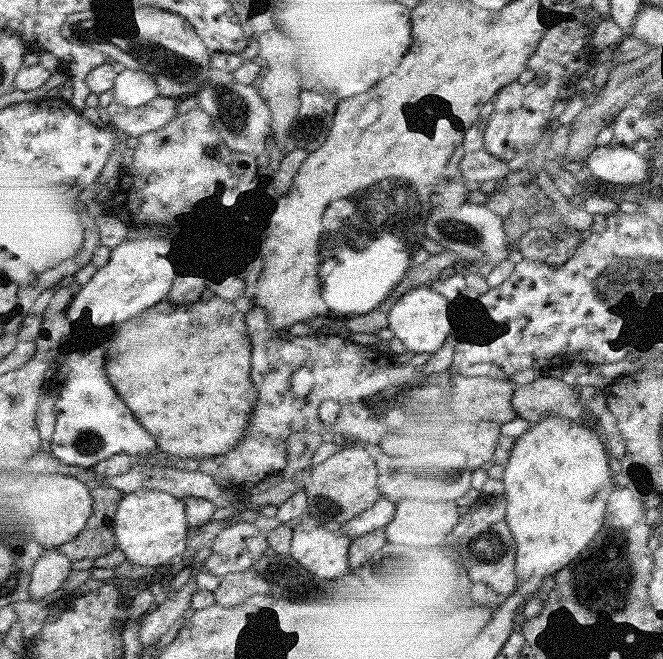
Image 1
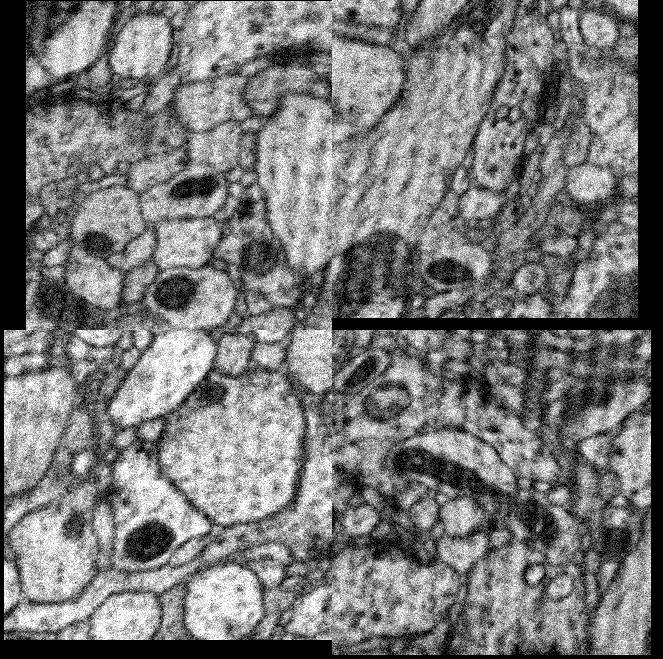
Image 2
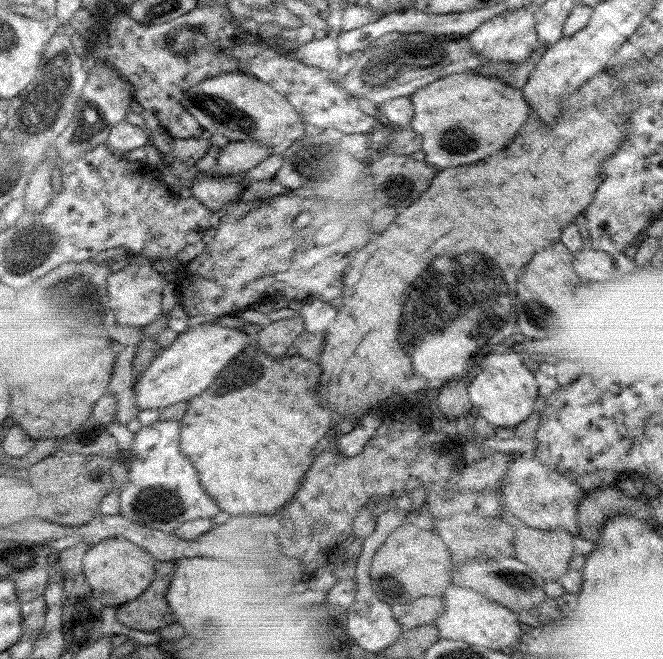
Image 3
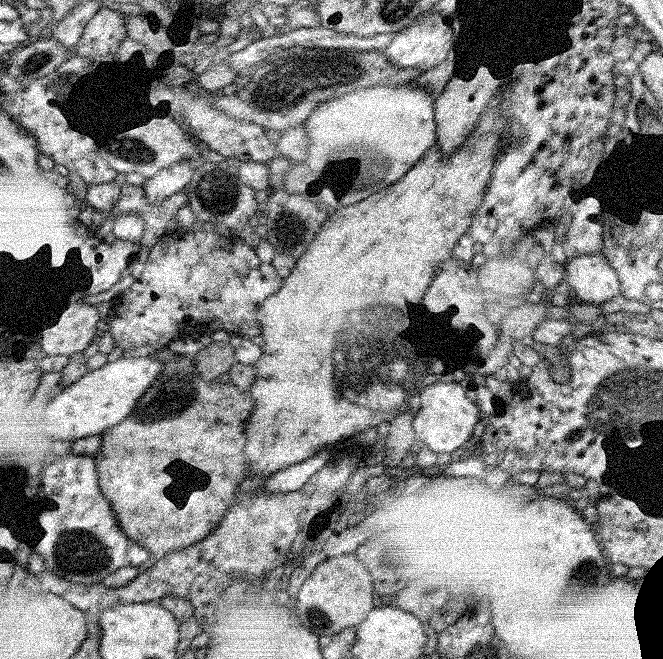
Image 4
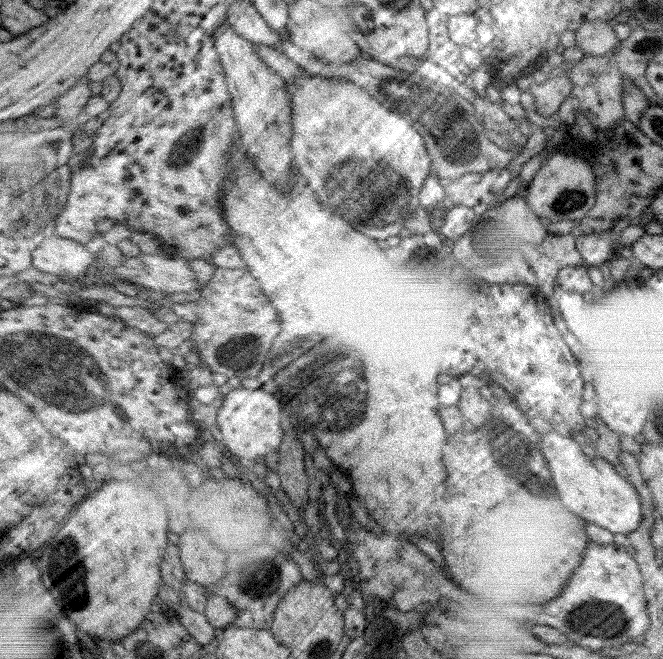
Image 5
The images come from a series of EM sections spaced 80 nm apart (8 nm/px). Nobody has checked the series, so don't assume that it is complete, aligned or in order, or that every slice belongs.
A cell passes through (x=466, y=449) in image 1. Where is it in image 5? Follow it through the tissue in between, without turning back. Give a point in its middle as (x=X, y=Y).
(x=200, y=561)

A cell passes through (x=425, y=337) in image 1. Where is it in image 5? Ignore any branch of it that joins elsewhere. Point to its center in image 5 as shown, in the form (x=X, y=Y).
(x=249, y=421)

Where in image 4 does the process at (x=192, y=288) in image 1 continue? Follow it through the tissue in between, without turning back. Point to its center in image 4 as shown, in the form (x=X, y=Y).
(x=219, y=356)

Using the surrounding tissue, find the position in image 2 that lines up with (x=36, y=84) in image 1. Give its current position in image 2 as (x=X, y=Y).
(x=366, y=529)

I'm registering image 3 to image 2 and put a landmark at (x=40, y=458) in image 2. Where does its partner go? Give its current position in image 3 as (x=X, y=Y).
(x=73, y=419)

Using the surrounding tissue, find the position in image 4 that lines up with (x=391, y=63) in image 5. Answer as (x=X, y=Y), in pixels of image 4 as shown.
(x=356, y=44)

